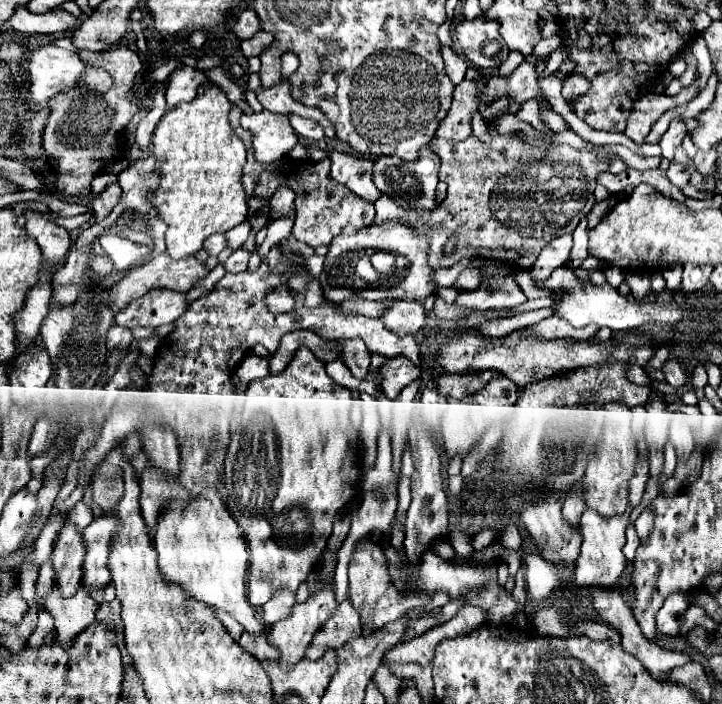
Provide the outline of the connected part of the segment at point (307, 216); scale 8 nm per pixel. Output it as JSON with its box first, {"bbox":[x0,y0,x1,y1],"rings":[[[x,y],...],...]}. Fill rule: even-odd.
{"bbox":[234,126,374,244],"rings":[[[236,126],[234,130],[238,138],[244,142],[248,150],[248,162],[244,166],[244,190],[248,198],[264,198],[270,200],[272,194],[280,186],[288,186],[296,192],[296,220],[294,220],[294,232],[292,236],[310,244],[330,244],[330,240],[338,234],[354,234],[358,228],[368,226],[374,222],[374,206],[366,204],[366,200],[360,200],[360,196],[354,196],[350,188],[342,188],[332,176],[330,176],[330,160],[324,158],[320,162],[314,160],[294,160],[292,166],[288,162],[282,162],[276,170],[270,164],[258,164],[254,160],[254,148],[250,140],[250,132],[246,132],[242,126]]]}

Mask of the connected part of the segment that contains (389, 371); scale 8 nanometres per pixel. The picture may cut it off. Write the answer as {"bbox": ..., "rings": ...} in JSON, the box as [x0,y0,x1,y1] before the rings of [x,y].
{"bbox":[378,358,422,398],"rings":[[[392,358],[386,364],[378,368],[380,376],[380,388],[388,398],[396,398],[404,386],[408,386],[412,380],[420,378],[422,370],[410,364],[406,358]]]}

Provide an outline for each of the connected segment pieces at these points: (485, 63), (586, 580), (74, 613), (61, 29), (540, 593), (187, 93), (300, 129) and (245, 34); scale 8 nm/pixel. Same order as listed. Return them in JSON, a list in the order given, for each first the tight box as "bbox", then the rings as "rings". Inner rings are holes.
[{"bbox":[454,18,508,70],"rings":[[[484,18],[460,20],[454,24],[454,40],[460,44],[462,54],[468,58],[468,62],[478,66],[480,70],[492,70],[494,66],[498,68],[508,54],[506,44],[502,44],[504,48],[498,48],[502,38],[498,34],[498,22],[494,20]],[[494,40],[496,40],[496,56],[486,56],[484,46]]]},{"bbox":[574,506,632,586],"rings":[[[628,506],[624,514],[620,516],[612,516],[612,518],[604,518],[600,514],[596,514],[594,510],[584,510],[582,520],[580,520],[580,534],[582,534],[582,546],[580,546],[580,556],[574,564],[574,580],[578,586],[616,586],[624,566],[626,566],[626,558],[622,554],[622,546],[624,546],[624,532],[630,520],[630,512],[632,508]]]},{"bbox":[42,582,98,648],"rings":[[[52,582],[52,588],[42,598],[44,610],[48,610],[58,628],[58,642],[68,648],[72,644],[72,638],[80,634],[84,628],[88,628],[94,622],[94,614],[98,604],[90,598],[88,588],[78,586],[78,592],[72,598],[64,598],[62,592],[58,592],[58,584]]]},{"bbox":[8,8,80,34],"rings":[[[18,8],[8,20],[10,26],[22,34],[64,34],[80,24],[80,18],[56,8],[46,14],[34,14],[28,8]]]},{"bbox":[522,554,558,602],"rings":[[[526,554],[522,557],[522,560],[526,565],[528,598],[539,602],[558,587],[558,570],[539,555]]]},{"bbox":[166,66,208,106],"rings":[[[178,66],[166,80],[166,104],[176,106],[178,102],[194,100],[198,86],[204,82],[208,82],[204,72],[190,66]]]},{"bbox":[290,116,324,142],"rings":[[[290,116],[290,124],[296,130],[296,134],[304,136],[308,142],[318,142],[324,138],[324,128],[310,118],[302,118],[302,116]]]},{"bbox":[228,8,260,38],"rings":[[[244,8],[242,12],[236,12],[234,16],[230,16],[228,20],[228,28],[240,38],[252,38],[258,30],[260,30],[260,22],[256,24],[256,12]]]}]

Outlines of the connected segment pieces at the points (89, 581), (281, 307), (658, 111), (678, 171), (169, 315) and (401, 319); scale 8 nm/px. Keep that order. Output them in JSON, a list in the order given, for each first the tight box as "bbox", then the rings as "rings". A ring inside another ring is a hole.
[{"bbox":[82,516,118,588],"rings":[[[98,516],[84,530],[86,558],[84,558],[84,578],[82,584],[88,588],[106,586],[110,582],[108,556],[110,556],[110,536],[114,536],[118,520],[114,516]]]},{"bbox":[266,284,294,314],"rings":[[[280,284],[280,288],[270,290],[266,294],[266,308],[270,310],[270,314],[292,312],[292,308],[294,308],[294,296],[292,296],[290,288],[286,284]]]},{"bbox":[624,73,698,144],"rings":[[[698,73],[693,83],[686,89],[683,89],[676,96],[667,96],[666,94],[647,93],[636,100],[636,108],[632,112],[632,120],[628,120],[628,126],[624,134],[632,138],[636,144],[642,144],[644,136],[650,132],[652,122],[656,122],[666,110],[683,105],[694,99],[698,94],[697,85]]]},{"bbox":[666,146,696,188],"rings":[[[682,146],[676,148],[676,154],[674,154],[674,160],[670,162],[666,174],[670,178],[670,182],[678,188],[684,188],[688,182],[690,182],[690,176],[696,172],[696,166],[692,160],[688,160],[686,152]]]},{"bbox":[116,288,188,328],"rings":[[[166,288],[150,290],[146,296],[132,300],[124,310],[116,314],[116,324],[124,328],[148,326],[158,328],[162,324],[176,322],[188,310],[186,292],[174,292]]]},{"bbox":[380,300,426,336],"rings":[[[392,300],[390,308],[386,308],[386,312],[380,316],[380,320],[386,324],[386,328],[396,332],[398,336],[416,334],[426,324],[422,304],[406,302],[406,300]]]}]

